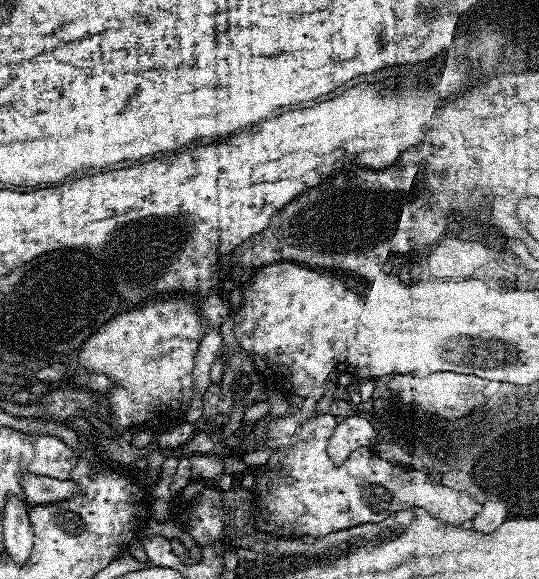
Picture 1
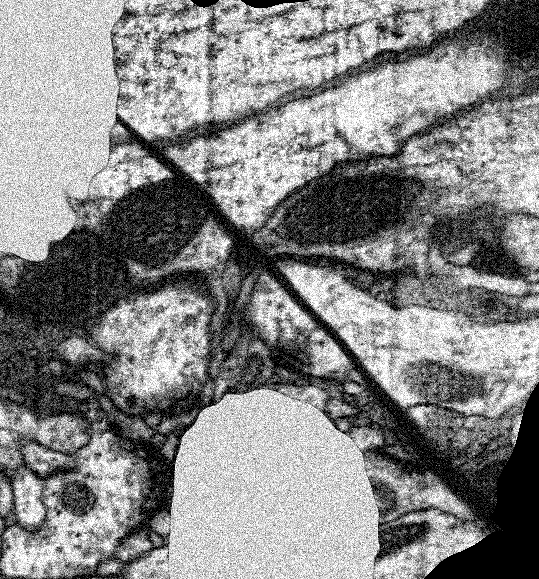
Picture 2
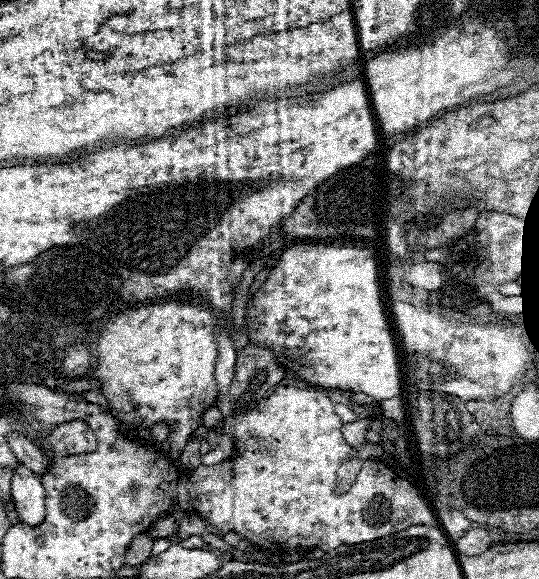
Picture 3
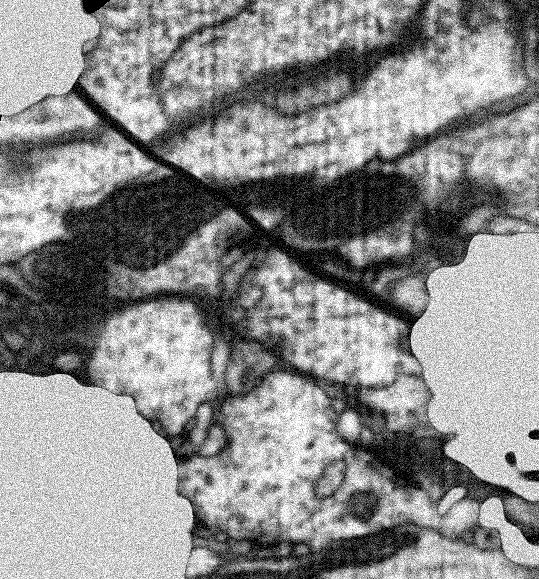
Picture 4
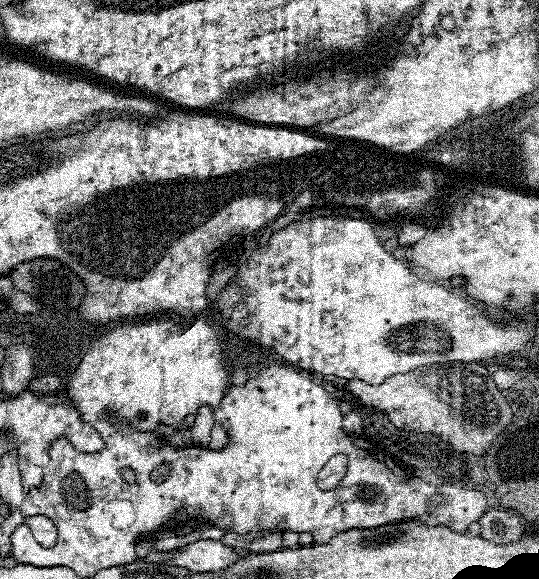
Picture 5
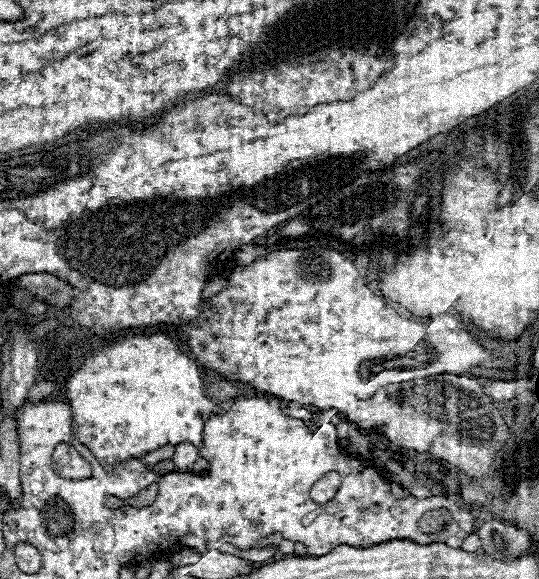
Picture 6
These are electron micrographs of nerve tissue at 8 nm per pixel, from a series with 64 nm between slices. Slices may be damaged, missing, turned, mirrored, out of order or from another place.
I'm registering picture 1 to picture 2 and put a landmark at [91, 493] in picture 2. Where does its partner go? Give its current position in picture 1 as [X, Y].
[79, 516]

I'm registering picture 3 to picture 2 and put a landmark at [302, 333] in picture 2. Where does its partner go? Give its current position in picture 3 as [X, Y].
[309, 339]

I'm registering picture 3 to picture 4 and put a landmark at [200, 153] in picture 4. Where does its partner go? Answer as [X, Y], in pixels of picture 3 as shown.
[215, 142]

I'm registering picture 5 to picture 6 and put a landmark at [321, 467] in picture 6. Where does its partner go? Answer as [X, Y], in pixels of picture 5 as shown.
[325, 455]

